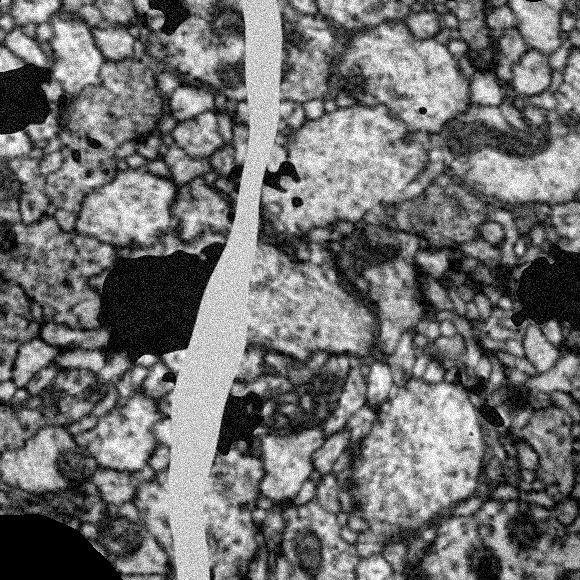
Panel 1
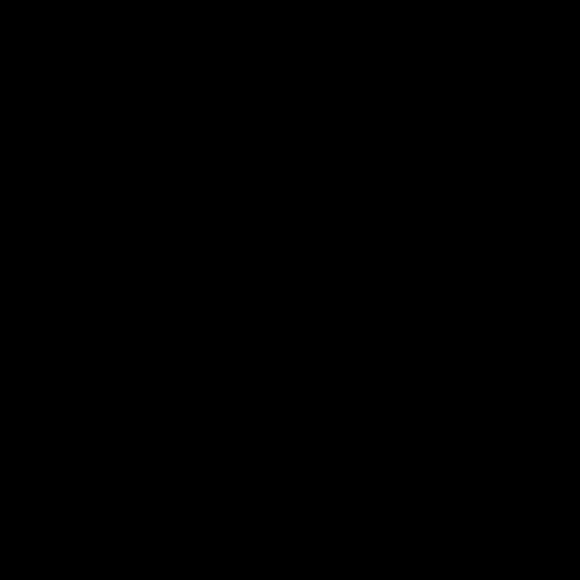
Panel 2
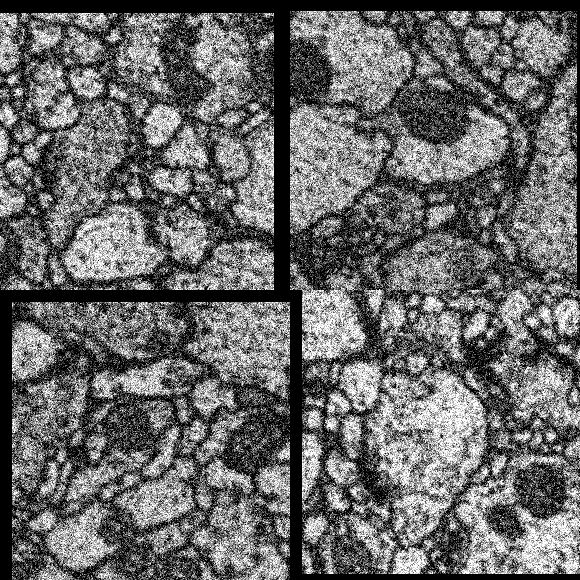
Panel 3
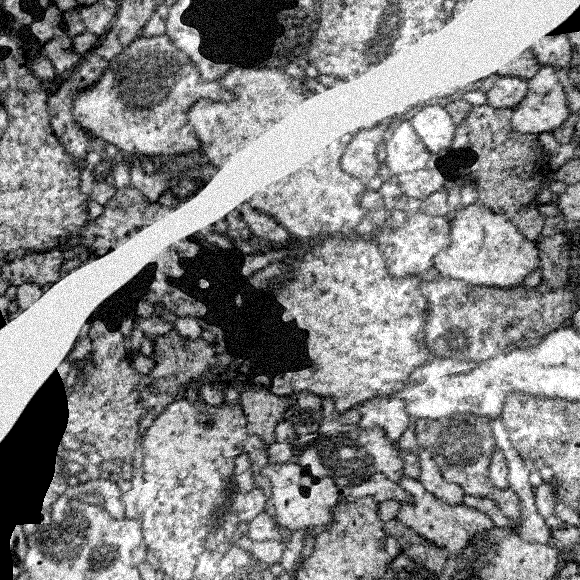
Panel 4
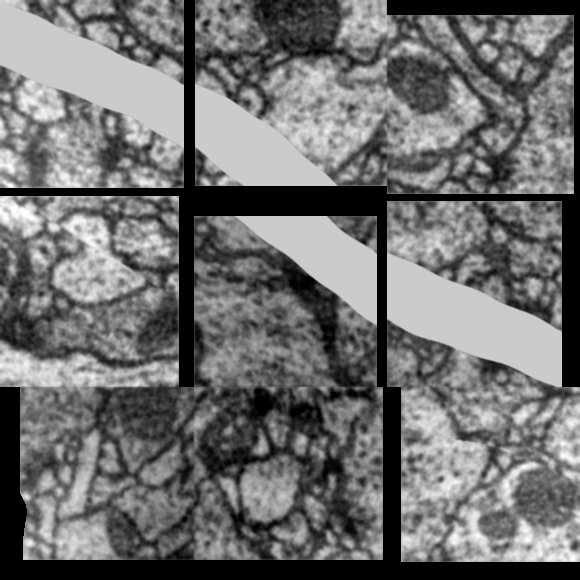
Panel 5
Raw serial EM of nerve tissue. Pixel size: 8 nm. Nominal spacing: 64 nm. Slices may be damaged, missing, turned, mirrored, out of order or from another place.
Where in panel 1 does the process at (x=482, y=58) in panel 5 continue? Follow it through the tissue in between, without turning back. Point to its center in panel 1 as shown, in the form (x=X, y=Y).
(x=535, y=116)

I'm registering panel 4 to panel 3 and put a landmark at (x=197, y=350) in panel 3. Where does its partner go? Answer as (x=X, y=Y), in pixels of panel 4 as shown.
(x=427, y=357)

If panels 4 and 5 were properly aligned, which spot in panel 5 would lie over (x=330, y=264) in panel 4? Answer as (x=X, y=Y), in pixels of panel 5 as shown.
(x=247, y=279)

